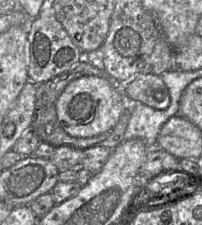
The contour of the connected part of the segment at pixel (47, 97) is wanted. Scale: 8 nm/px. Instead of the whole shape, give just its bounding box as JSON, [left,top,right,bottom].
[32,57,123,147]

